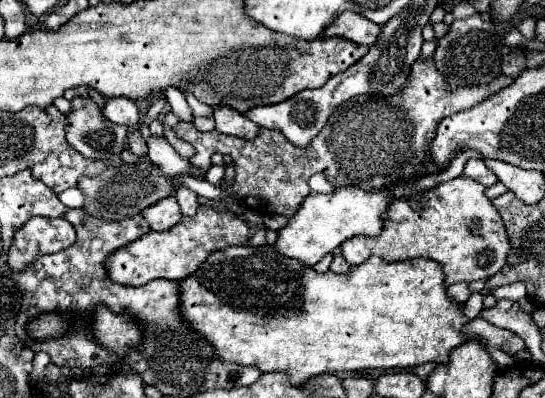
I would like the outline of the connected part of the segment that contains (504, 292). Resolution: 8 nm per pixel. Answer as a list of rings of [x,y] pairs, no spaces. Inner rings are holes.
[[[514,282],[510,286],[504,286],[504,288],[496,288],[492,290],[492,295],[495,296],[496,300],[510,299],[513,301],[519,301],[520,298],[526,296],[526,288],[522,282]]]

